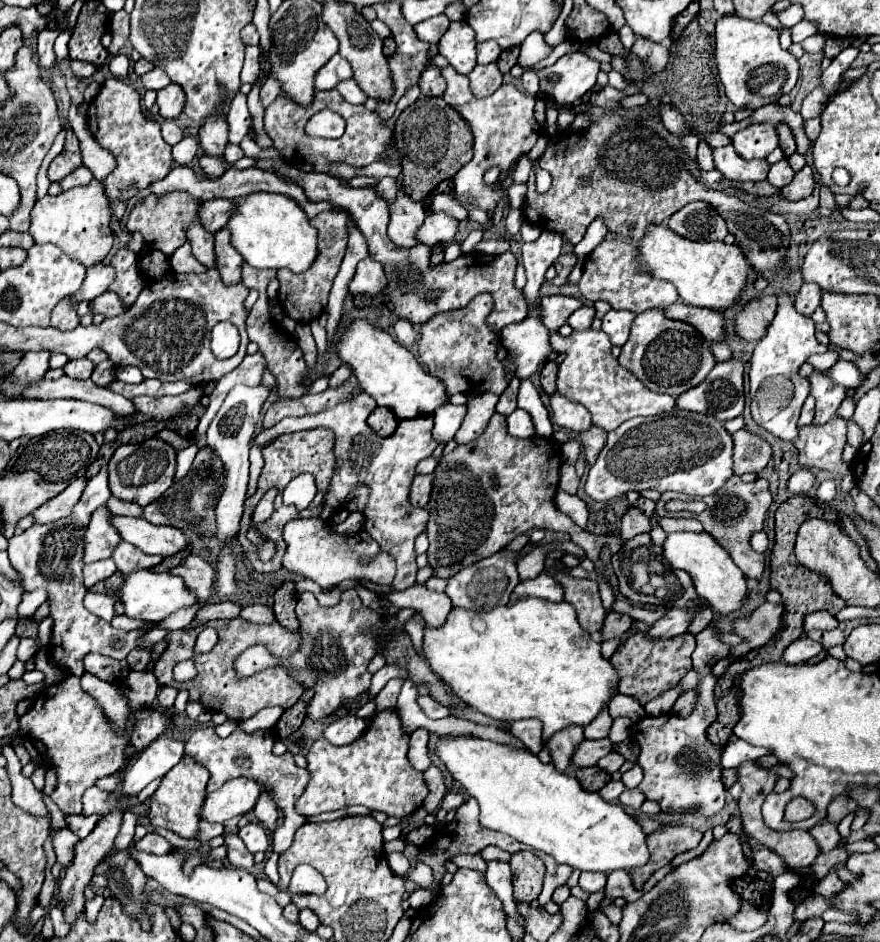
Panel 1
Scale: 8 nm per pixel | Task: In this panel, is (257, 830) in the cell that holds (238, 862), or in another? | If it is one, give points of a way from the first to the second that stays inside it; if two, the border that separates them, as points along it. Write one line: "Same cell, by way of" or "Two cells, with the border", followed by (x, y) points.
Two cells, with the border (237, 835), (239, 835), (239, 838), (241, 838), (241, 840), (245, 843), (247, 850), (254, 855)

